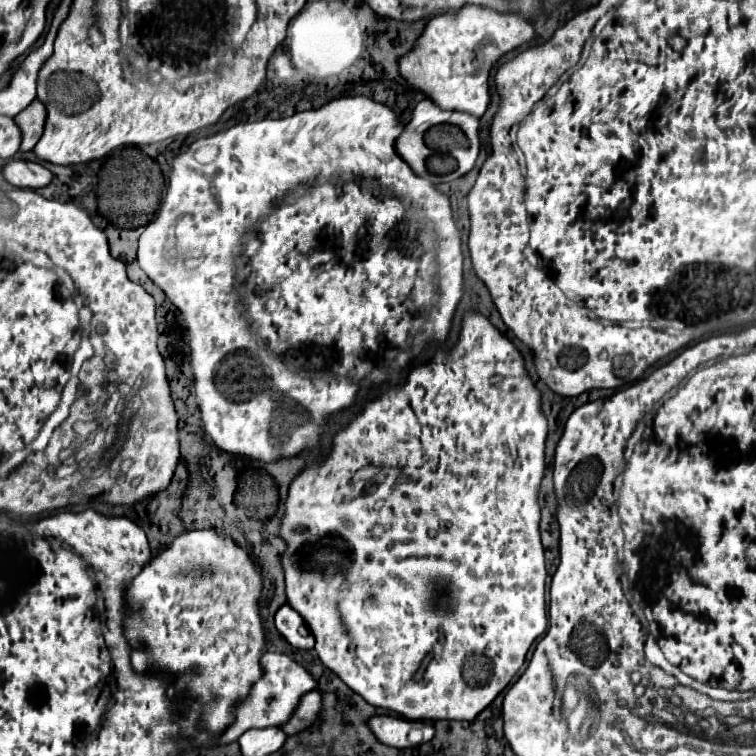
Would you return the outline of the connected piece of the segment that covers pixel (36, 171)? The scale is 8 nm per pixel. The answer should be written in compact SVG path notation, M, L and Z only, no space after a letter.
M9 159L3 165L3 177L15 185L15 187L25 187L25 189L39 189L49 185L51 181L51 171L45 169L41 163L35 161L23 161L23 159Z

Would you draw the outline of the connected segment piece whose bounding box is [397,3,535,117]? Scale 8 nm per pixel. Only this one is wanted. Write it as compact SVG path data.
M463 5L455 11L435 15L427 21L415 45L397 59L401 79L421 91L427 99L435 99L443 109L457 109L481 117L489 103L489 69L507 51L521 43L529 43L535 31L529 21L515 13L501 13L483 5Z

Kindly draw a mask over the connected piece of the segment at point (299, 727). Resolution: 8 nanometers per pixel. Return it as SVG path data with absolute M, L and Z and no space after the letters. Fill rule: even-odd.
M313 689L307 695L303 695L303 699L299 701L299 707L295 709L295 715L291 715L291 719L287 723L283 723L281 731L287 731L287 735L295 735L295 733L303 731L305 727L309 727L315 721L319 709L321 709L321 693L317 689Z

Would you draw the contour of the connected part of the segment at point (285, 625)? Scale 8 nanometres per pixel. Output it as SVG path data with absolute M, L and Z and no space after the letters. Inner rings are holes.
M283 605L275 613L275 627L277 631L295 647L295 649L313 649L313 635L301 615L293 611L289 605Z

